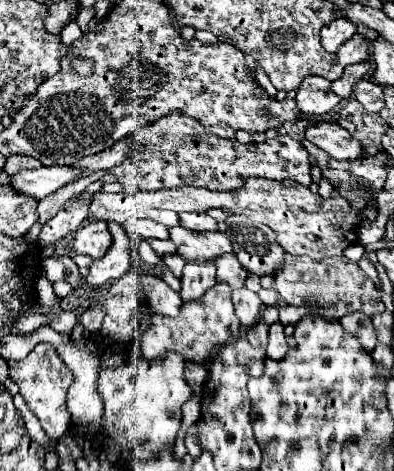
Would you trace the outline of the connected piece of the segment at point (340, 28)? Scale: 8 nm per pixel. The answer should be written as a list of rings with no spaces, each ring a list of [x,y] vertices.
[[[344,16],[332,20],[332,24],[326,24],[322,30],[320,30],[320,36],[322,36],[322,46],[328,50],[328,52],[336,52],[338,46],[342,46],[346,40],[350,40],[354,34],[356,34],[356,24]]]

